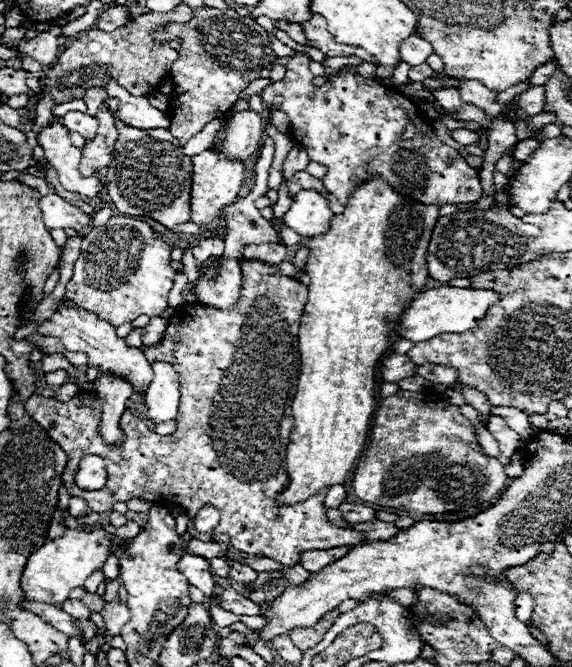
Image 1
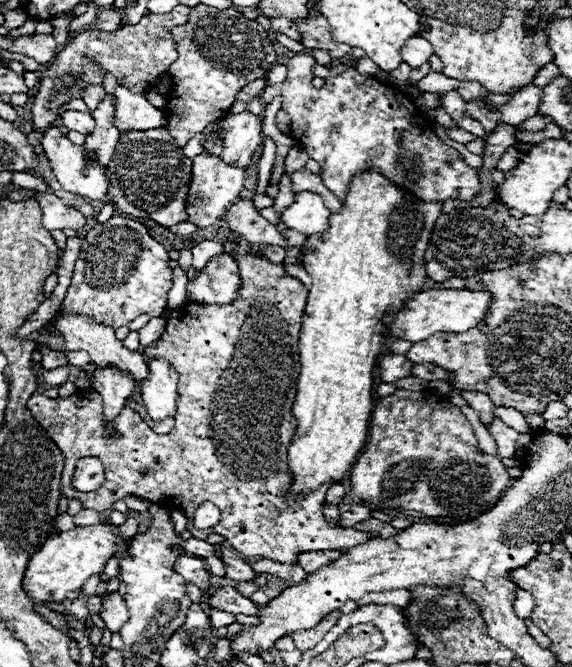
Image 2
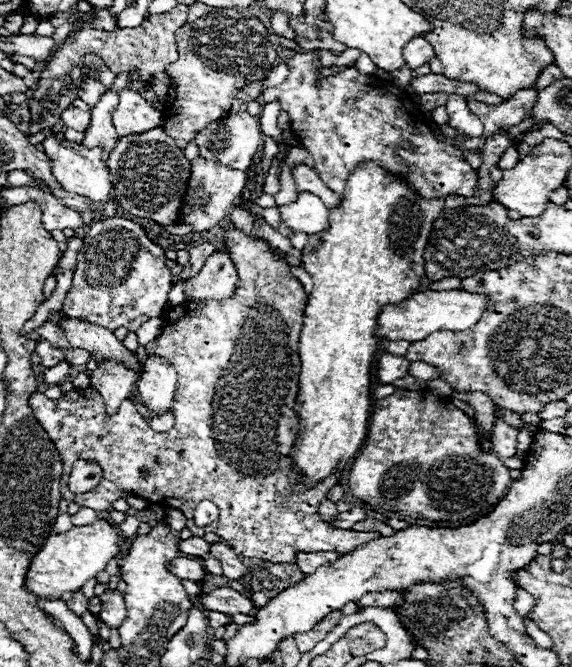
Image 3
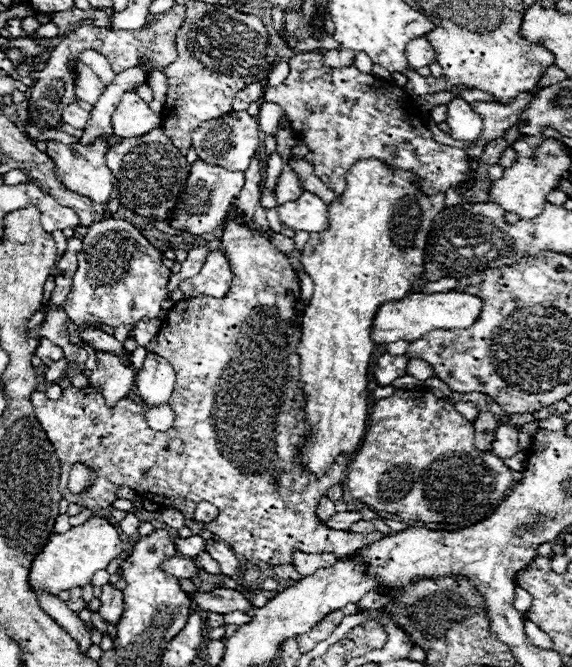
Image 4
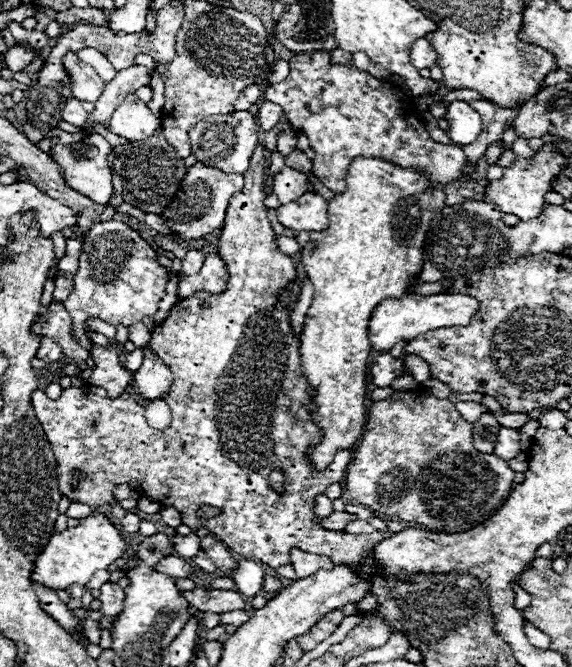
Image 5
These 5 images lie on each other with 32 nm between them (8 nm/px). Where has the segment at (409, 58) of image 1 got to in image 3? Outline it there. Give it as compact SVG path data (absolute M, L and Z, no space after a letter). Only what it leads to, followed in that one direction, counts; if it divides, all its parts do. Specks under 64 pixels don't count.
M418 36L418 38L412 38L404 46L404 52L402 54L404 54L406 64L414 70L414 68L418 68L422 64L428 64L430 58L434 56L434 50L432 50L432 46L430 46L428 40L424 40L422 36Z

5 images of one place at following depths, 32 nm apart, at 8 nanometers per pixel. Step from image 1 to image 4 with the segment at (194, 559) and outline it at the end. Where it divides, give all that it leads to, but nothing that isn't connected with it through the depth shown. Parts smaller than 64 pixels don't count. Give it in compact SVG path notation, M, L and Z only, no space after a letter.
M174 556L174 558L166 560L162 564L162 568L168 574L176 576L176 578L188 578L188 580L192 580L192 578L196 578L200 574L200 568L192 558L180 558L180 556Z

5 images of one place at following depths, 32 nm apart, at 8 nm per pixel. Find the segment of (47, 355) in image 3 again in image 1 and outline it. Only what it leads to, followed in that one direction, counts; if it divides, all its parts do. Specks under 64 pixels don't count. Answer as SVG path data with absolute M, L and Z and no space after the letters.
M54 354L54 356L46 356L42 358L42 370L48 374L48 372L56 372L56 370L66 370L70 372L74 366L62 356L62 354Z

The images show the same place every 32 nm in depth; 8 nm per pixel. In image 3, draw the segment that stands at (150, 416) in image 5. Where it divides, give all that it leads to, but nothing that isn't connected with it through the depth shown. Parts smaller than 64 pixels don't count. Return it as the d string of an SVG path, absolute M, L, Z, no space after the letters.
M166 414L164 418L150 418L150 428L154 432L168 432L174 426L174 414Z

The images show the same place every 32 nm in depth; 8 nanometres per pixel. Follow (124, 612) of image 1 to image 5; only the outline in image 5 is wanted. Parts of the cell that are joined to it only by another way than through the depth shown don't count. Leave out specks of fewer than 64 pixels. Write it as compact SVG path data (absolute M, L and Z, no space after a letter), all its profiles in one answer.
M106 582L102 588L100 588L100 598L102 602L100 606L100 612L102 616L110 618L110 620L116 620L118 614L122 612L122 604L124 604L124 590L118 586L118 584L112 584L112 582Z

